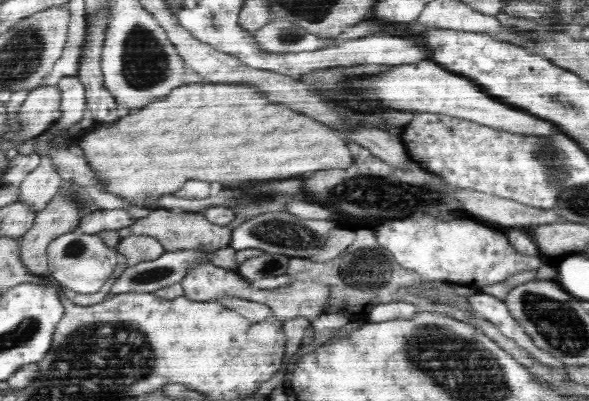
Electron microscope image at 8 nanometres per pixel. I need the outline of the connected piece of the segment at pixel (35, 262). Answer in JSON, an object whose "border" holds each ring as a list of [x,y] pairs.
{"border":[[[71,181],[64,183],[59,193],[51,202],[43,210],[36,213],[33,226],[19,238],[21,244],[20,256],[23,260],[23,265],[27,268],[28,273],[35,274],[37,277],[47,277],[50,275],[46,255],[50,242],[62,234],[74,231],[81,222],[82,214],[85,213],[84,207],[80,206],[80,202],[76,202],[76,198],[73,198],[73,191],[76,190],[77,185],[74,185]]]}

